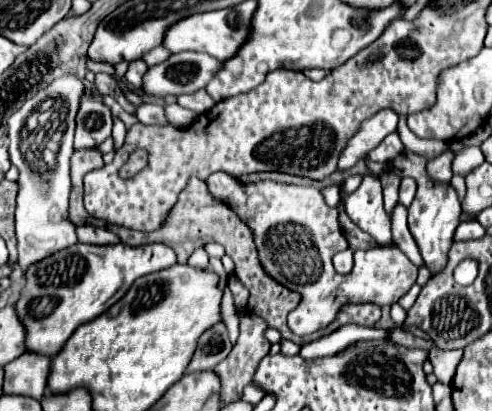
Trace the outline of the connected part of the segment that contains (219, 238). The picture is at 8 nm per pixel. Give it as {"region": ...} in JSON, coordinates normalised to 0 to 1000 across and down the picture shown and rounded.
{"region":[[[386,433],[382,438],[378,457],[366,467],[362,496],[354,501],[341,540],[325,560],[317,560],[317,564],[272,564],[272,560],[252,560],[252,555],[236,550],[236,569],[248,579],[248,589],[268,594],[268,599],[305,594],[305,589],[329,589],[329,594],[346,599],[358,613],[366,642],[374,642],[382,633],[382,623],[398,603],[407,603],[407,599],[415,599],[423,589],[451,594],[455,608],[459,608],[459,618],[480,642],[480,672],[488,676],[488,686],[508,710],[504,754],[516,759],[516,764],[524,764],[528,774],[537,774],[545,783],[545,793],[561,798],[581,827],[593,827],[593,832],[602,832],[610,842],[642,827],[638,813],[630,813],[630,818],[602,818],[602,813],[589,808],[589,798],[581,793],[581,764],[593,759],[610,740],[610,715],[598,715],[593,706],[569,696],[561,681],[553,681],[533,657],[533,647],[524,637],[524,618],[520,618],[520,599],[516,599],[508,555],[463,501],[455,501],[447,487],[431,482],[423,472],[423,457],[419,457],[419,448],[411,438],[402,438],[402,433]]]}

